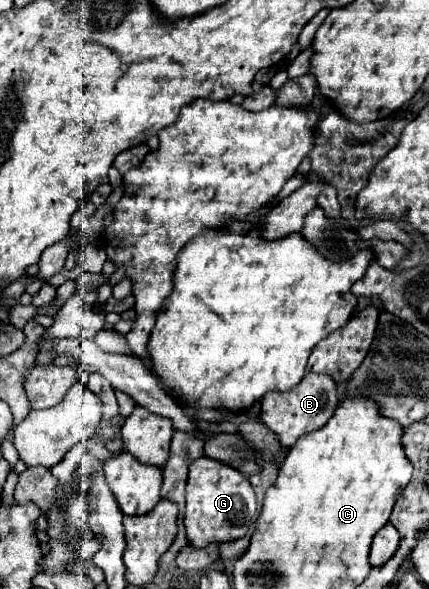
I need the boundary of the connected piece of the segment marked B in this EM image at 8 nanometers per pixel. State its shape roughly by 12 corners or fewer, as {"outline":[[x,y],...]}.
{"outline":[[309,371],[261,399],[263,423],[283,447],[321,429],[339,403],[337,383]]}

